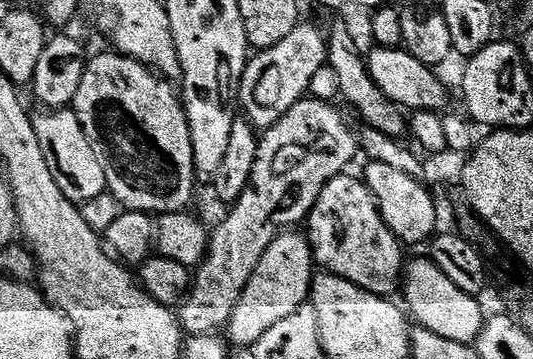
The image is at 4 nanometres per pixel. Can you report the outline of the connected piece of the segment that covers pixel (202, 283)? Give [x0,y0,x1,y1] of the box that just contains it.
[178,96,345,335]

